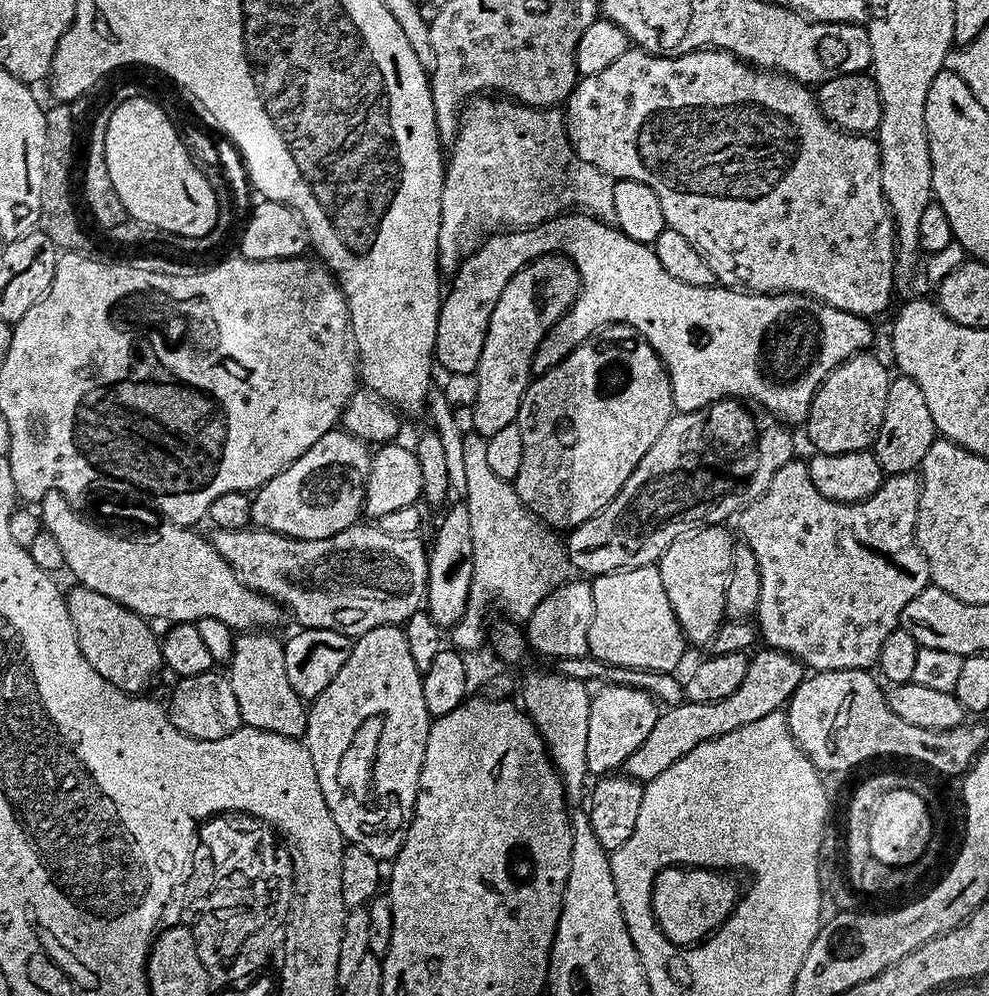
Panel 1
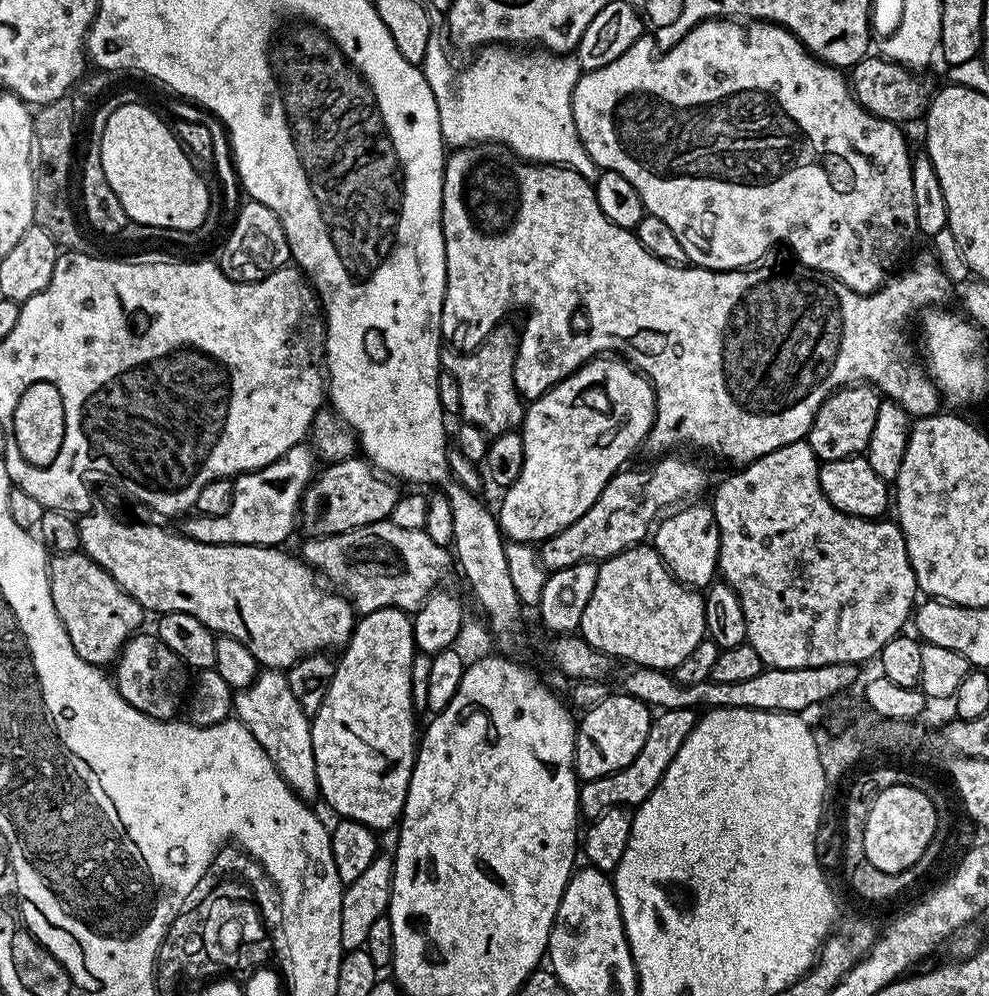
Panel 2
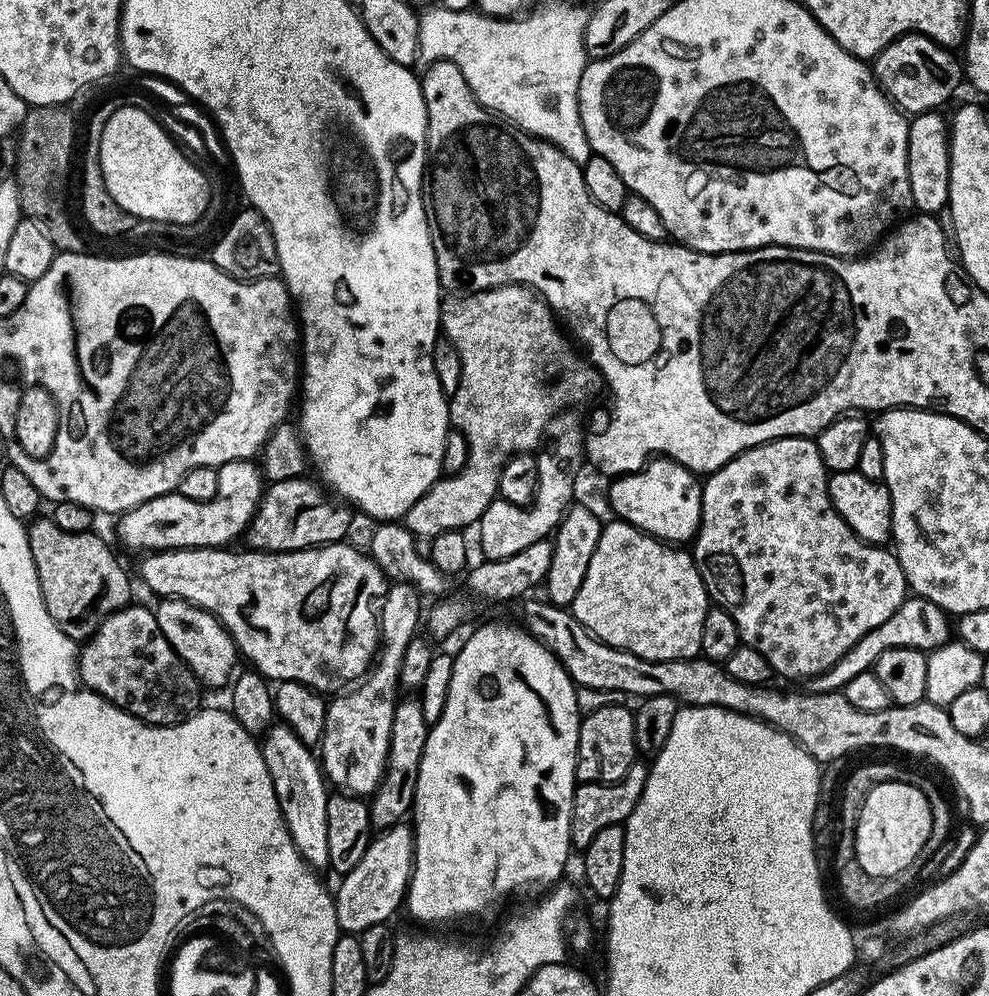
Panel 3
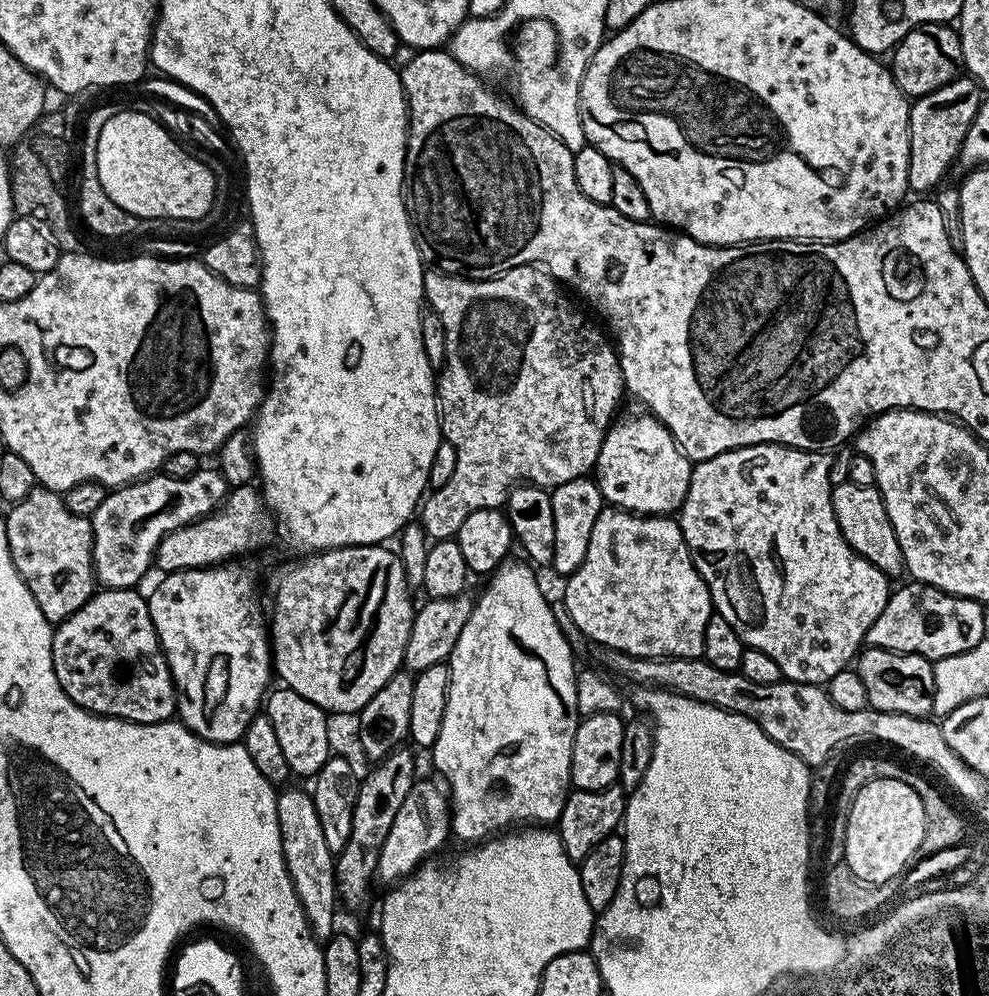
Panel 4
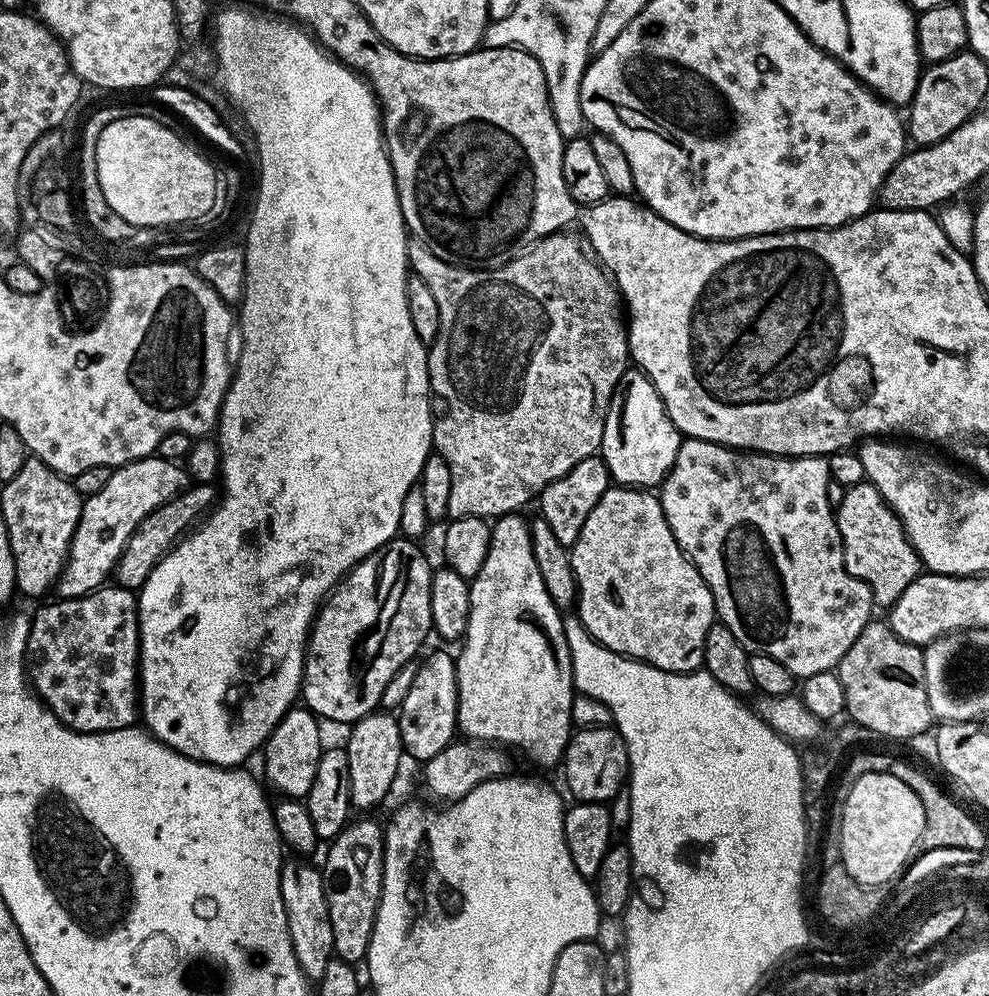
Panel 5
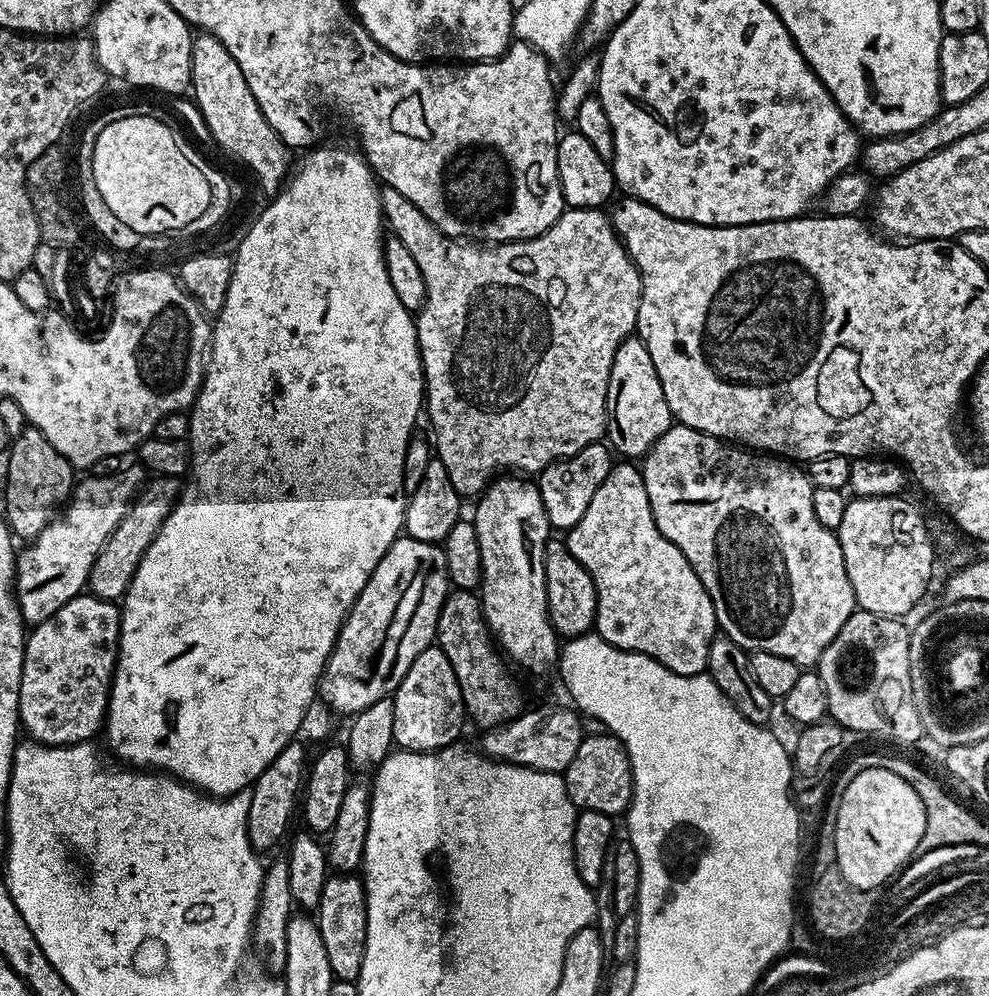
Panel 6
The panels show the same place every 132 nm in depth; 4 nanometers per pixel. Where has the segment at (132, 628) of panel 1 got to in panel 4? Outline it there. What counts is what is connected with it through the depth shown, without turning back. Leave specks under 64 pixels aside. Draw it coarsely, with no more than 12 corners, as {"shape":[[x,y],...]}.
{"shape":[[39,486],[7,510],[10,558],[61,624],[98,588],[92,521]]}

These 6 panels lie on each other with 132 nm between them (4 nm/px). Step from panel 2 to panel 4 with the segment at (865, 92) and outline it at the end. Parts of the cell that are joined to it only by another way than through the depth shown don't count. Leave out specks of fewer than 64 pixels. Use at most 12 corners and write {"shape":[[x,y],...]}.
{"shape":[[951,23],[919,24],[890,53],[909,98],[961,75]]}

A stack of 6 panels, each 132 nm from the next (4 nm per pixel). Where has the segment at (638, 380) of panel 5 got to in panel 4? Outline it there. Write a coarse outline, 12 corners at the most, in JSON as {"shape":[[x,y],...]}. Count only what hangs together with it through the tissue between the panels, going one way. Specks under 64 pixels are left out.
{"shape":[[651,414],[609,427],[594,472],[609,505],[667,516],[694,464]]}

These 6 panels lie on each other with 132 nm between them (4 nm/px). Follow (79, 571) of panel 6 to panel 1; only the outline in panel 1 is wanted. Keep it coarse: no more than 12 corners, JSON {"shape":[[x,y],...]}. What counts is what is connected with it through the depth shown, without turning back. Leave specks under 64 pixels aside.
{"shape":[[322,434],[255,489],[251,523],[330,538],[362,516],[369,445]]}

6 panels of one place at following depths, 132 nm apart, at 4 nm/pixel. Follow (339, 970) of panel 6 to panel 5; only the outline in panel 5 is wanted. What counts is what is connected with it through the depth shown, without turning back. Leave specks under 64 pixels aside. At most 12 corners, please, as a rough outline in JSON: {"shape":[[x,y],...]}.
{"shape":[[356,818],[320,868],[335,959],[368,955],[384,828]]}

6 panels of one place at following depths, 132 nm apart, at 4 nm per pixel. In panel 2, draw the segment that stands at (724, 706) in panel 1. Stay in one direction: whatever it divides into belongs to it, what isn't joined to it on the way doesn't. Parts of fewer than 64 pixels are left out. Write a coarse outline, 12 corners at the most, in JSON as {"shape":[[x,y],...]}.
{"shape":[[691,708],[657,711],[630,766],[579,785],[579,815],[644,804],[692,733]]}

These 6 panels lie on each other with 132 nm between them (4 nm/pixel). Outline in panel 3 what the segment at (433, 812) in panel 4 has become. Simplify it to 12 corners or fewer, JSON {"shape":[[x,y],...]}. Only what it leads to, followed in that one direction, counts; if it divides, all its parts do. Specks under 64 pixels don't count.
{"shape":[[373,835],[334,888],[341,933],[388,924],[406,900],[416,838]]}

